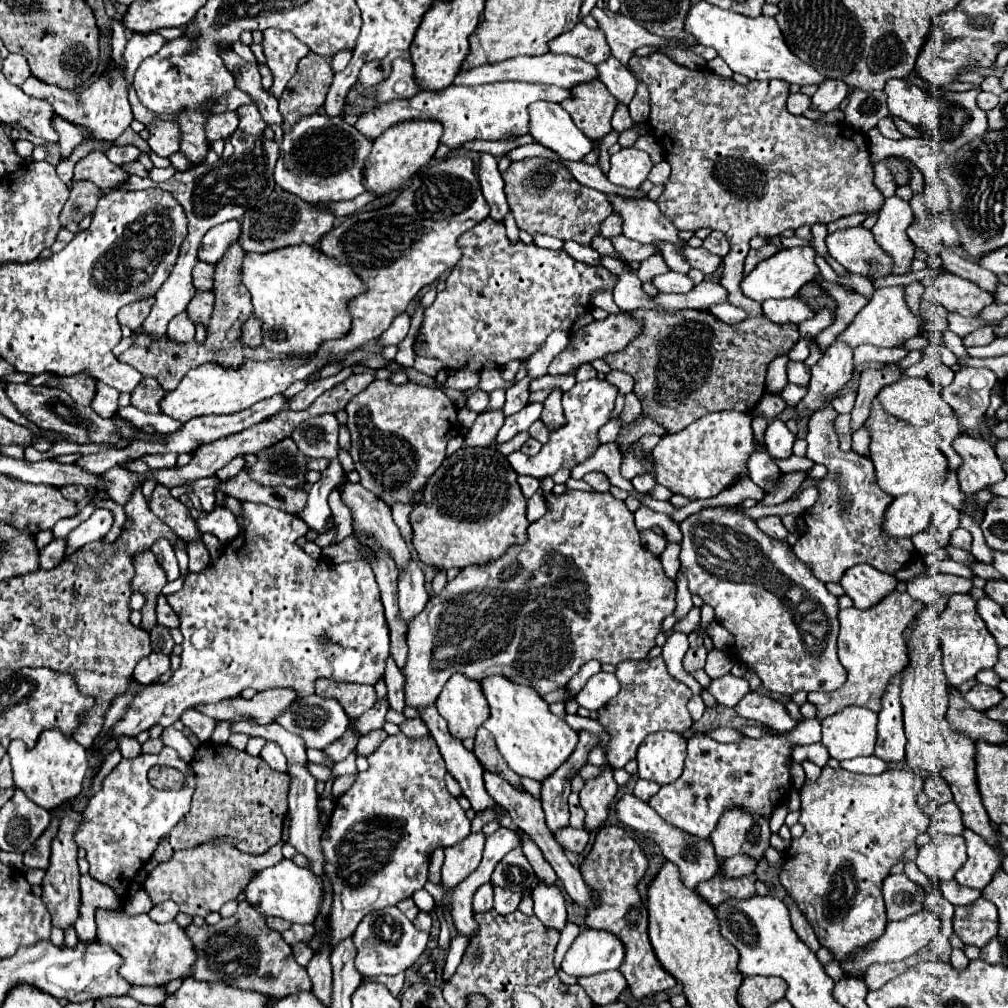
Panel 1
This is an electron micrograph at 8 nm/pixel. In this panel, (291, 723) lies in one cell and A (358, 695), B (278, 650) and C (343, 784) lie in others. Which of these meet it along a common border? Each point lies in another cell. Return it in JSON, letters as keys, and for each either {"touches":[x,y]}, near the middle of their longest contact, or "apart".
{"A":{"touches":[336,701]},"B":{"touches":[306,696]},"C":"apart"}

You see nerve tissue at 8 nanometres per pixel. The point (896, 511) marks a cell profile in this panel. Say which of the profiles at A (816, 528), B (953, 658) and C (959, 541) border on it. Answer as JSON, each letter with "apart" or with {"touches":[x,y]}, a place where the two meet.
{"A":{"touches":[883,525]},"B":"apart","C":"apart"}

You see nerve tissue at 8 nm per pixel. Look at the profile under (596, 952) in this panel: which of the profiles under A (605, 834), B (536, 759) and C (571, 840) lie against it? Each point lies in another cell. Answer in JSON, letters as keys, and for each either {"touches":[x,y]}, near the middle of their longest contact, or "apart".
{"A":{"touches":[616,937]},"B":"apart","C":"apart"}

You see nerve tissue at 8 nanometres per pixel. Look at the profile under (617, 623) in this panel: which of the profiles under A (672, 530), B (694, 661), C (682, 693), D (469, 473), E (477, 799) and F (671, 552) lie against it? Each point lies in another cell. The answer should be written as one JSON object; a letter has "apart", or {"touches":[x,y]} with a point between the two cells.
{"A":{"touches":[634,523]},"B":"apart","C":{"touches":[631,659]},"D":{"touches":[501,555]},"E":{"touches":[425,705]},"F":{"touches":[664,570]}}

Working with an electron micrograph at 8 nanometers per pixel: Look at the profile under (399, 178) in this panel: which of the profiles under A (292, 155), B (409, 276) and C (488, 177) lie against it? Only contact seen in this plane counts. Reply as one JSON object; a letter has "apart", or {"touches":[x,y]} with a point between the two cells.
{"A":{"touches":[364,166]},"B":{"touches":[417,171]},"C":"apart"}

